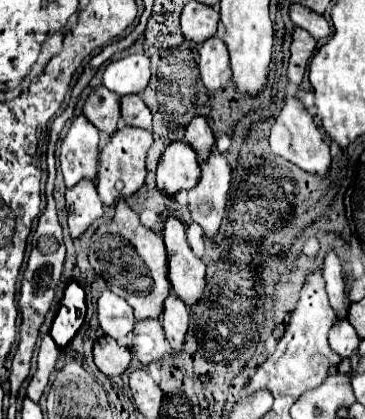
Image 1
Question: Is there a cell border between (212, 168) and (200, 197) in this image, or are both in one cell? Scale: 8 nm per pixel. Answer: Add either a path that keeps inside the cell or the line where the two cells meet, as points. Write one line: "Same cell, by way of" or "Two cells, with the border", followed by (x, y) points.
Same cell, by way of (207, 182)

